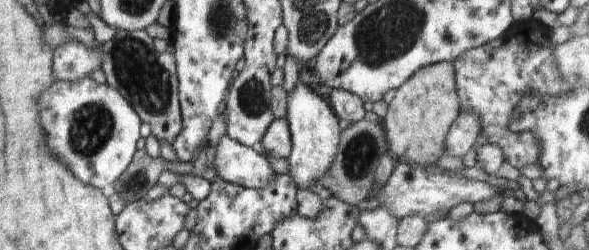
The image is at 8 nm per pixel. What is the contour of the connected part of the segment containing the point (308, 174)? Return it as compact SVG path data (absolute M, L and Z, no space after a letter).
M300 80L295 83L293 91L288 93L286 120L292 143L287 158L290 165L289 175L294 179L297 187L312 189L315 185L318 186L318 179L328 172L329 166L333 163L342 129L332 107Z

